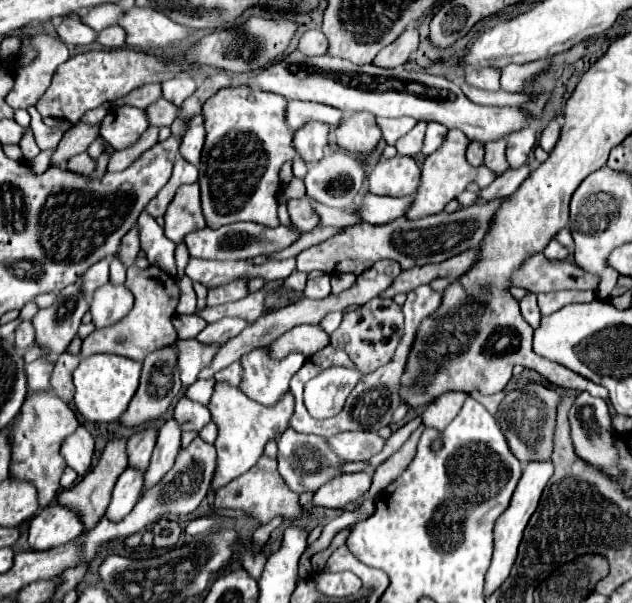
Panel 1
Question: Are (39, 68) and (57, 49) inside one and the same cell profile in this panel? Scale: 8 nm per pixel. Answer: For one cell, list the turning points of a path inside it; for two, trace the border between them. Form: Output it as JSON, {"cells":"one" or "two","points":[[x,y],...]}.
{"cells":"one","points":[[46,57]]}

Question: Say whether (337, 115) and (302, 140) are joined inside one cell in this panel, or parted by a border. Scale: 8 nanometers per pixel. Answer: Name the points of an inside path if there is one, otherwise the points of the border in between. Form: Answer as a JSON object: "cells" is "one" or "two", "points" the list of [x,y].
{"cells":"two","points":[[293,133],[299,130],[299,128],[301,128],[301,126],[304,126],[307,122],[319,121],[329,124]]}

